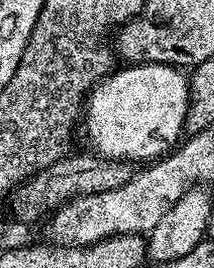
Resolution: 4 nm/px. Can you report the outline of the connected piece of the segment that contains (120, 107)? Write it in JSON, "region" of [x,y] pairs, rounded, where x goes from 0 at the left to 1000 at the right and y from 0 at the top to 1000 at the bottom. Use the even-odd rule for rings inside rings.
{"region":[[[621,231],[565,250],[514,269],[411,347],[388,463],[397,448],[416,474],[430,563],[509,597],[729,601],[850,519],[883,388],[883,299],[850,257],[804,239]]]}

